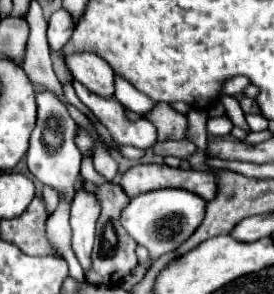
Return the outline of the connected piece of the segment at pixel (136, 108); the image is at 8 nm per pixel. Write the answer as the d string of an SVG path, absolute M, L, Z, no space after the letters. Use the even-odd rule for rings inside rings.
M116 76L116 100L122 102L124 108L130 108L132 112L146 116L148 110L152 110L152 106L156 106L158 102L154 102L152 98L148 98L146 94L138 92L134 86L130 86L124 78Z

